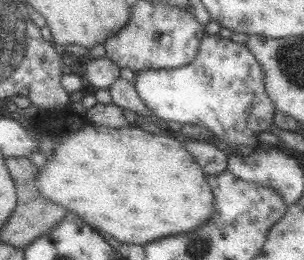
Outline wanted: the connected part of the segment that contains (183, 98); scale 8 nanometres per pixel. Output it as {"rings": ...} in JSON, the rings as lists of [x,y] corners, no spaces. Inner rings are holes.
{"rings":[[[211,34],[201,38],[196,57],[189,64],[173,69],[145,69],[135,73],[135,91],[143,101],[143,106],[149,110],[149,114],[159,121],[177,122],[181,125],[191,123],[206,127],[217,139],[224,141],[233,152],[236,147],[262,147],[255,137],[260,131],[271,131],[273,115],[277,112],[275,106],[267,99],[265,84],[263,84],[263,72],[261,65],[257,64],[253,54],[247,50],[244,44],[233,43],[229,38],[224,39],[219,34]]]}

